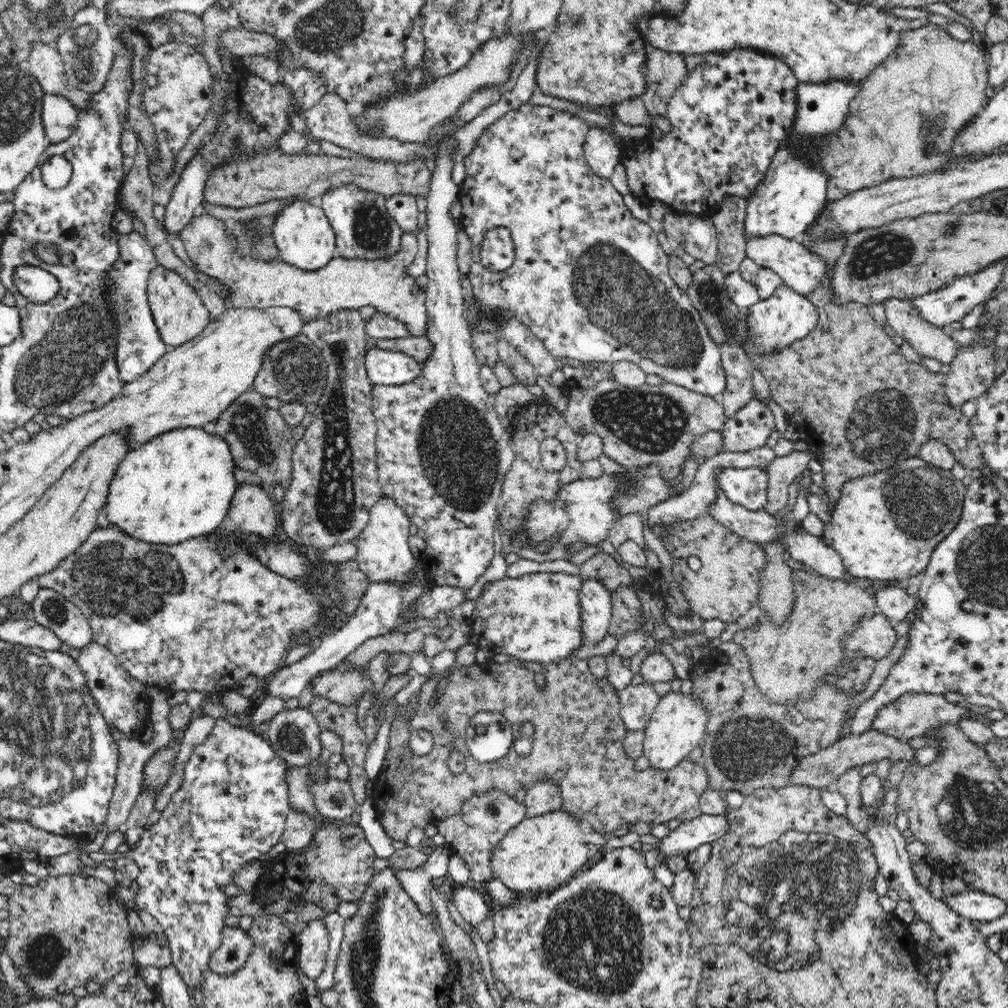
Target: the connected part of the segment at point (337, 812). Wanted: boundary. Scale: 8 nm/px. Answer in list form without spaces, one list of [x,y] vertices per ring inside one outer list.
[[[331,775],[321,783],[312,785],[311,791],[321,817],[339,823],[348,821],[357,813],[359,805],[355,801],[349,781],[338,780]]]

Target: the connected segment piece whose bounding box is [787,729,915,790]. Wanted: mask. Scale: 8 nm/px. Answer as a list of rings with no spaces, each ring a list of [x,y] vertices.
[[[874,729],[859,735],[849,734],[838,739],[833,746],[828,746],[818,753],[802,757],[801,761],[792,768],[787,784],[802,785],[820,790],[831,788],[846,770],[852,769],[854,766],[863,766],[864,764],[870,764],[870,762],[877,763],[884,760],[884,758],[890,758],[892,761],[907,761],[911,765],[914,751],[905,741]]]

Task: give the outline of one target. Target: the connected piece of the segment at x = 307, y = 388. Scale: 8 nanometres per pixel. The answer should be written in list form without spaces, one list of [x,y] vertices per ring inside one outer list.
[[[298,334],[266,350],[263,366],[256,376],[253,388],[264,397],[275,397],[283,403],[299,401],[308,405],[317,404],[324,393],[327,366],[319,348],[308,337]]]

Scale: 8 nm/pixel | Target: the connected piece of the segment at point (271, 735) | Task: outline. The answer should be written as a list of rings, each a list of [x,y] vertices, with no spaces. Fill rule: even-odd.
[[[304,708],[283,709],[268,722],[266,739],[276,754],[291,766],[304,766],[325,750],[314,716]]]

